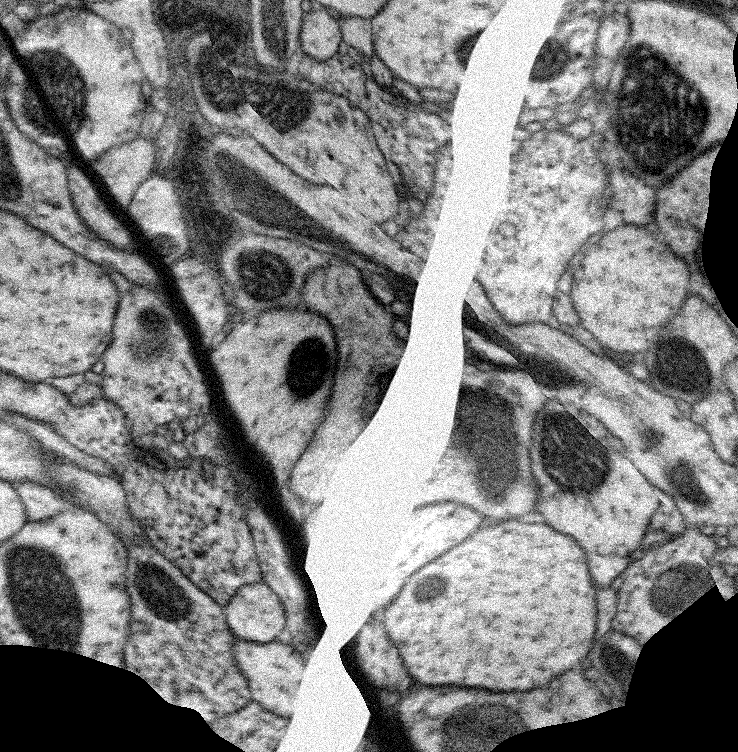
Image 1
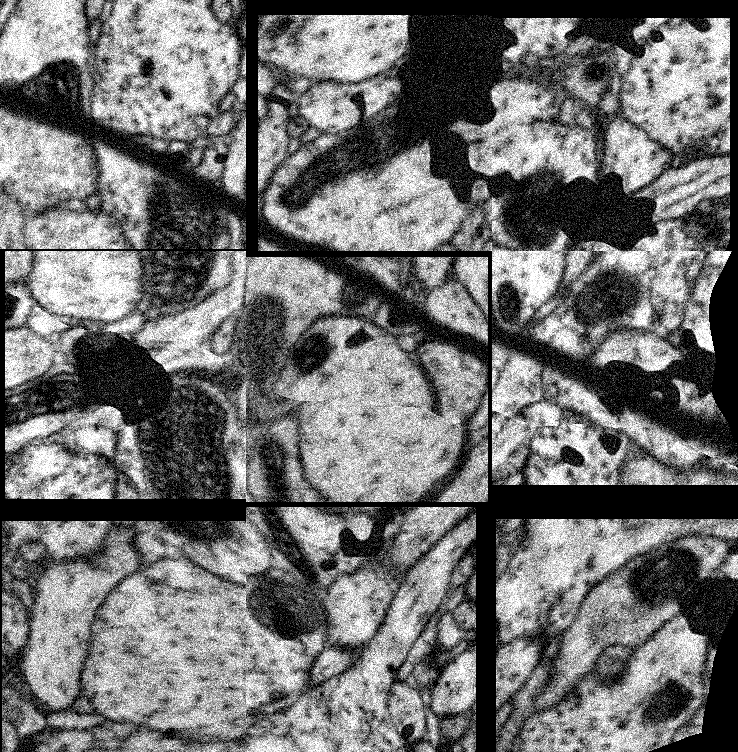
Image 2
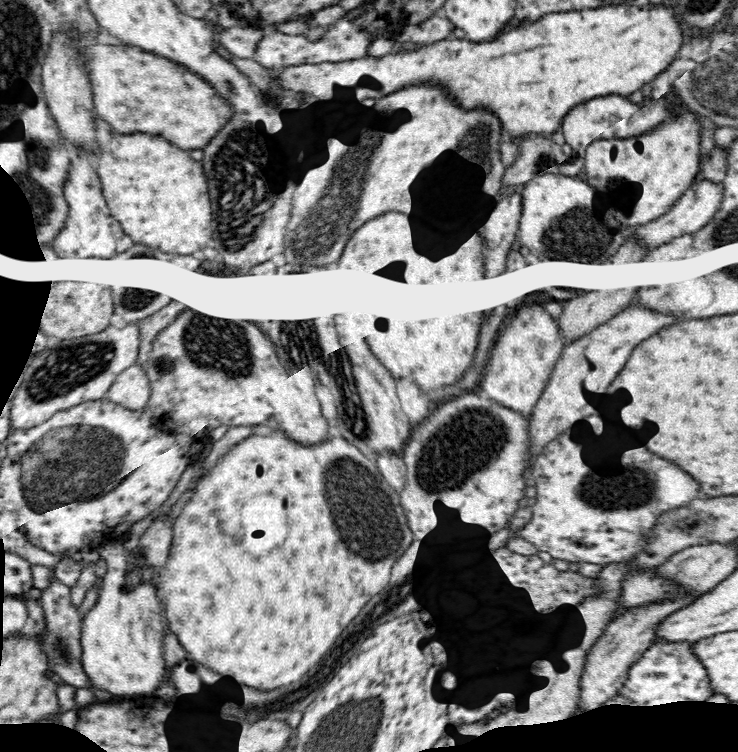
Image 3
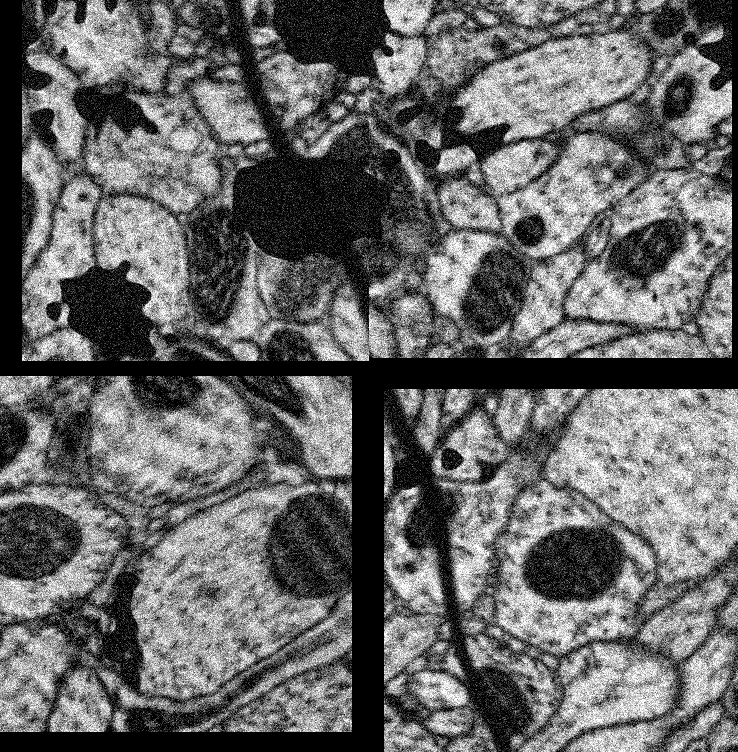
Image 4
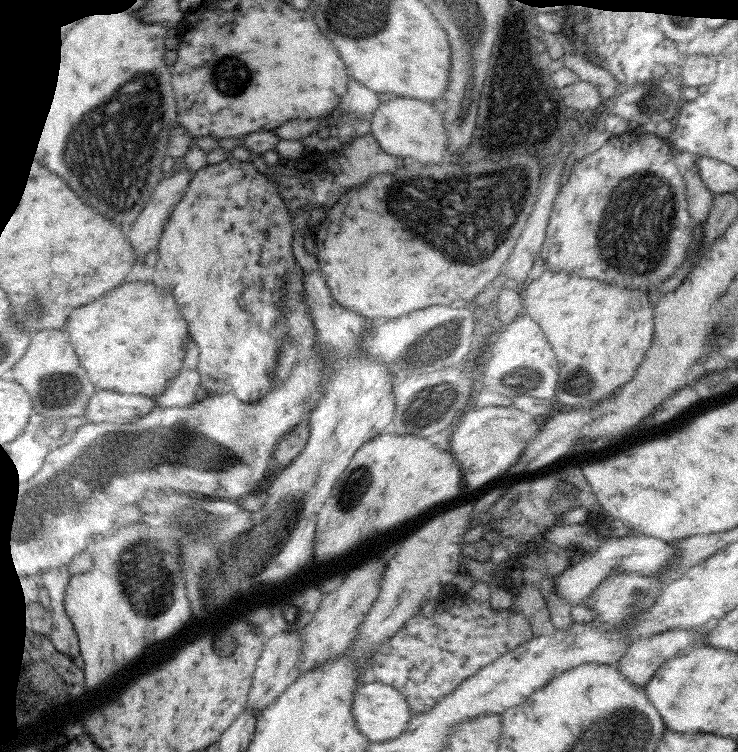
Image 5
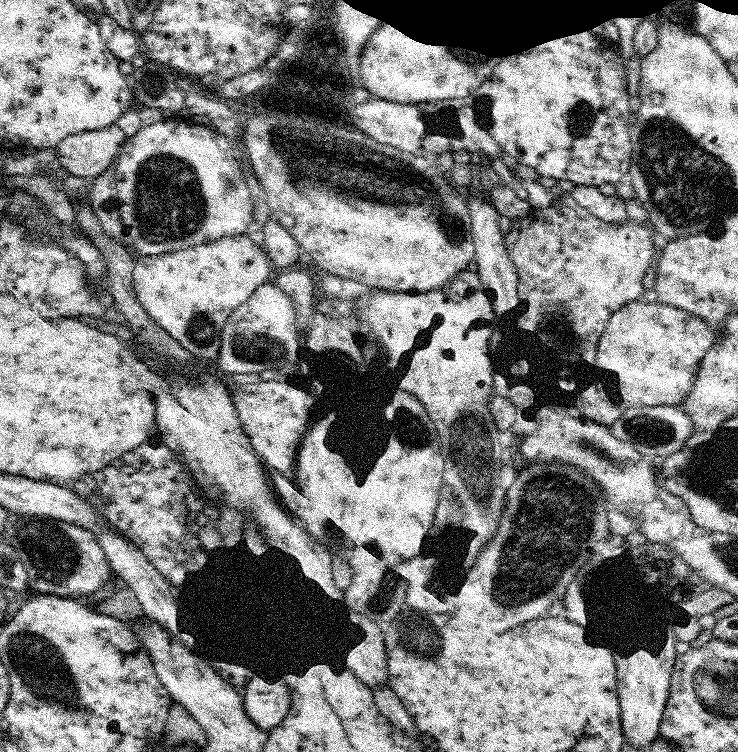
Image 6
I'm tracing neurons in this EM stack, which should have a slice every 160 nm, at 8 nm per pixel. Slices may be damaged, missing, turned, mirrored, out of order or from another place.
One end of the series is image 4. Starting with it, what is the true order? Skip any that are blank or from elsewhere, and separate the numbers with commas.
4, 3, 2, 6, 5, 1

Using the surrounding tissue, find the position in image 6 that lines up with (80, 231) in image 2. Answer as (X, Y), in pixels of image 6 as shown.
(653, 319)

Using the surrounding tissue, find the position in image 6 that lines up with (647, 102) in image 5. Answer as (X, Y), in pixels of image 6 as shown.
(175, 83)

